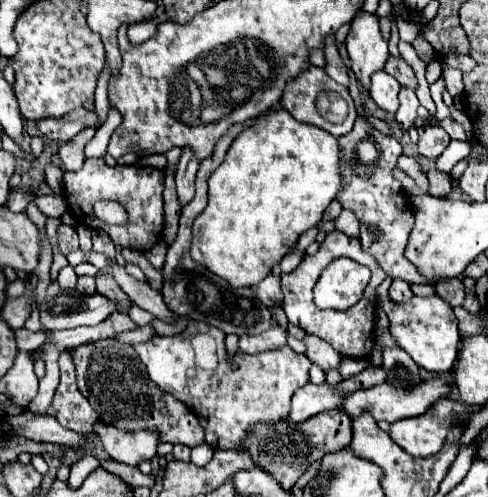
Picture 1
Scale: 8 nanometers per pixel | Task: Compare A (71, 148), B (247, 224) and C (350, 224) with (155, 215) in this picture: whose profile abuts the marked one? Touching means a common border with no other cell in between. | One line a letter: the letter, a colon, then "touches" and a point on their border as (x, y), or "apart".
A: touches (78, 169)
B: apart
C: apart

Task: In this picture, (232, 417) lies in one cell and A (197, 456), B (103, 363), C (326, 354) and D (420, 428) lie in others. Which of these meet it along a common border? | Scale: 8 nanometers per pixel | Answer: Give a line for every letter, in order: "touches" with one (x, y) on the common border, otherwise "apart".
A: touches (210, 445)
B: touches (168, 392)
C: touches (308, 359)
D: apart

